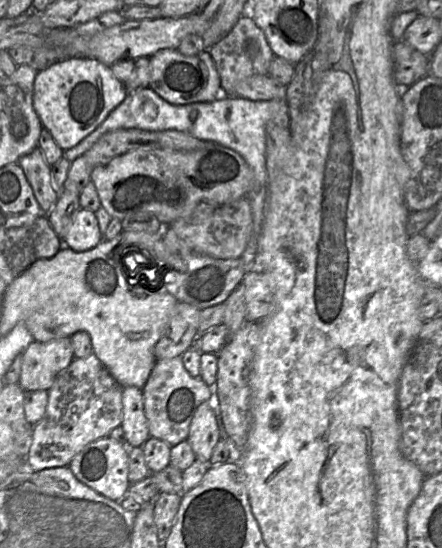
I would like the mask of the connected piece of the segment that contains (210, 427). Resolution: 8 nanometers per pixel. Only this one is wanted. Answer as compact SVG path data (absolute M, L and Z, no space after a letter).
M202 403L196 410L188 435L196 459L209 463L215 446L220 441L218 420L212 403Z

